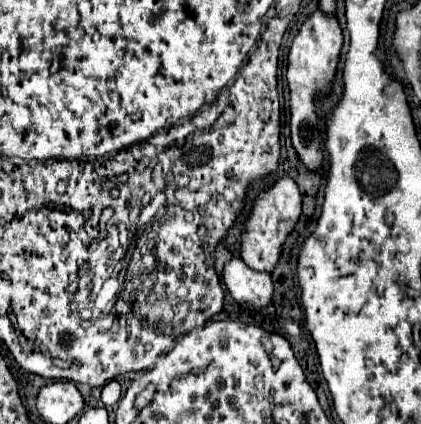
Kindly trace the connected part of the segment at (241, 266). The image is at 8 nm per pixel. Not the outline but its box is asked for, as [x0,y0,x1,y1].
[223,257,273,309]

